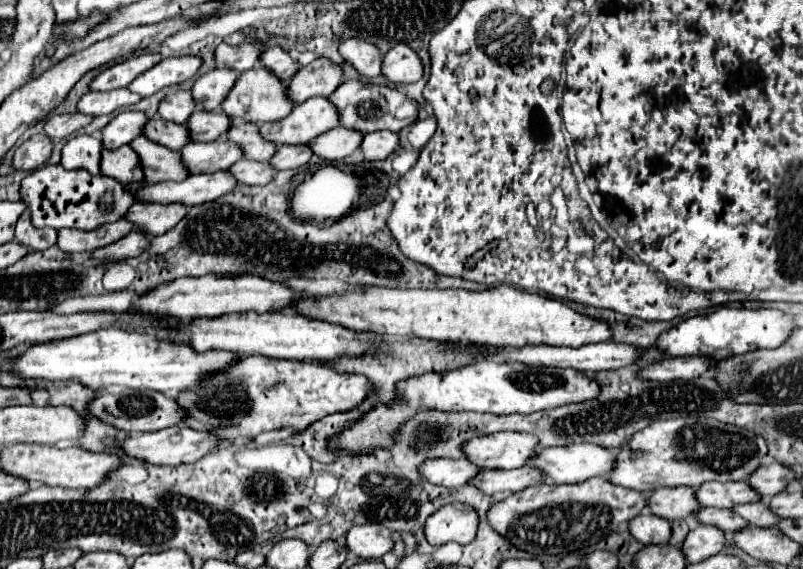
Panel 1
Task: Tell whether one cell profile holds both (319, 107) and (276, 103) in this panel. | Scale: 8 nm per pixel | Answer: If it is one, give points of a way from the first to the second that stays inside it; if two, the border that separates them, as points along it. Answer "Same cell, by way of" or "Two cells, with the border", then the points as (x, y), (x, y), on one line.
Two cells, with the border (259, 125), (265, 124), (266, 122), (275, 122), (284, 119), (286, 116), (288, 116), (288, 114), (290, 114), (290, 112), (292, 112), (296, 104)

